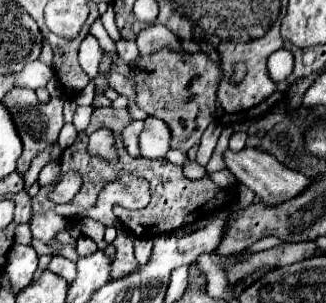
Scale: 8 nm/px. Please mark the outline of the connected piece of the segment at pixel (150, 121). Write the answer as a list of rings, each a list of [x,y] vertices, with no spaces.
[[[147,117],[145,127],[139,133],[139,153],[145,159],[163,159],[169,151],[171,131],[157,117]]]

